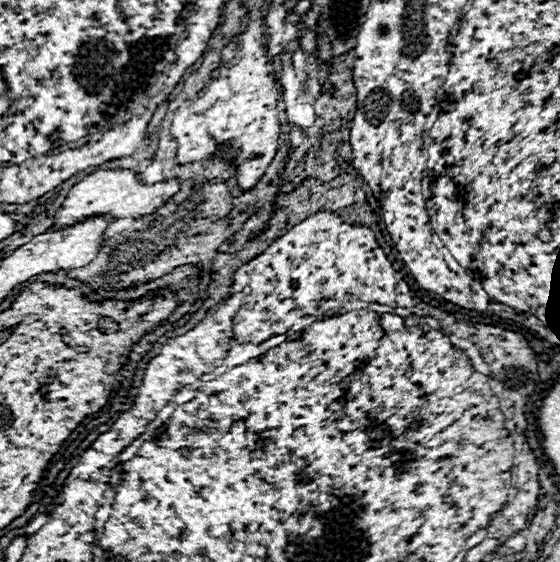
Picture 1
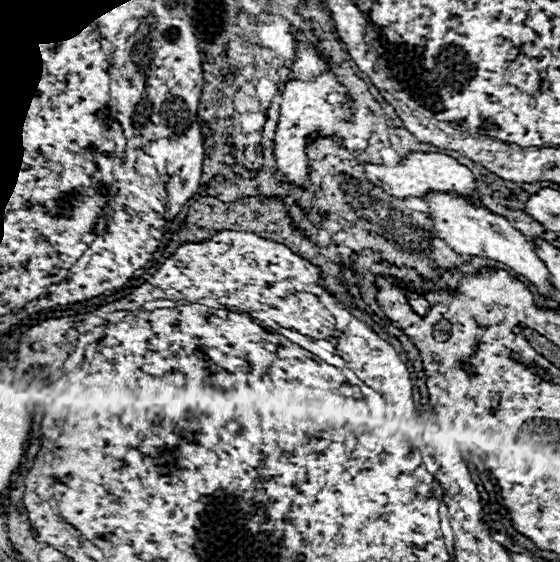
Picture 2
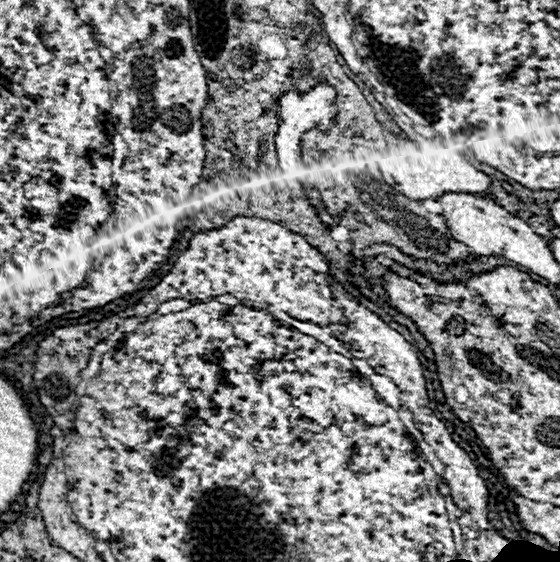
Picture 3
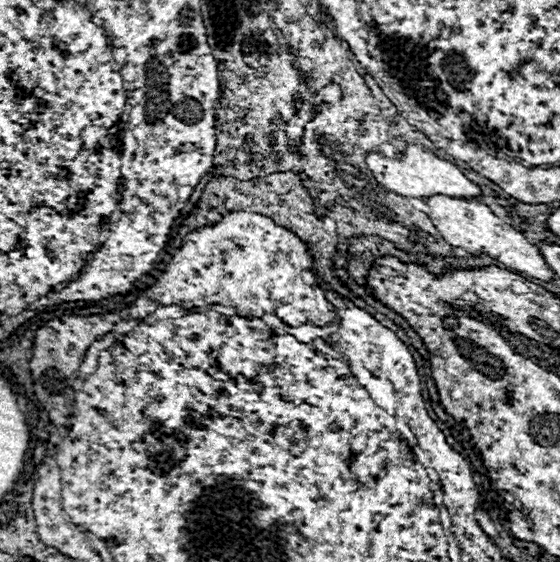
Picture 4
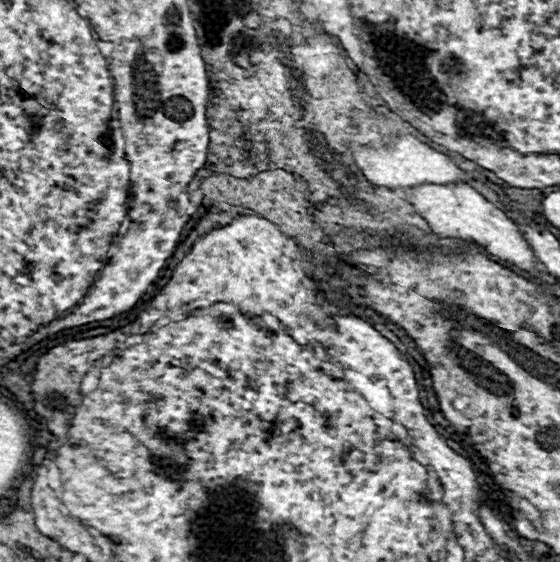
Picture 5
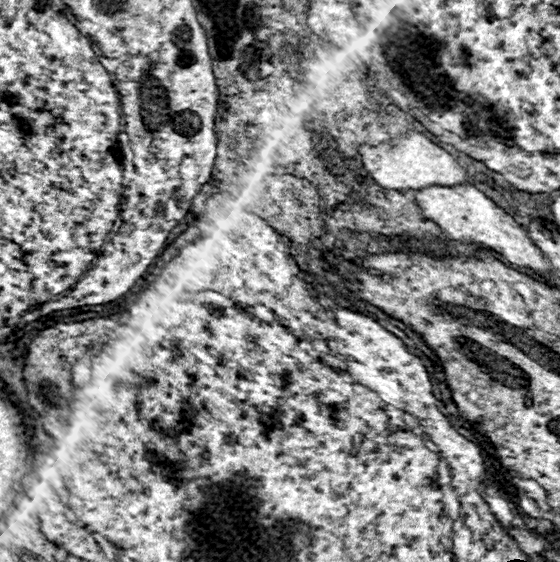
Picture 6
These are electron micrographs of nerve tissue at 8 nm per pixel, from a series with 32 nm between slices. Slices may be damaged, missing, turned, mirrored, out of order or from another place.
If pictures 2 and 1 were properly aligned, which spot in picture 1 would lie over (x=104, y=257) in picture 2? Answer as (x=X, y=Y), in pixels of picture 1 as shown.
(x=433, y=256)

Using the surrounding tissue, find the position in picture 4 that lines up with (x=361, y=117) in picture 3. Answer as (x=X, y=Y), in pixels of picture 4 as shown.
(x=370, y=111)

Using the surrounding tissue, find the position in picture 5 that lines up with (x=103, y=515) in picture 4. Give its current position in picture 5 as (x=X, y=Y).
(x=103, y=512)

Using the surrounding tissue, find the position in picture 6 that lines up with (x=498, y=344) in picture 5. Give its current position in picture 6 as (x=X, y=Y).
(x=512, y=340)

